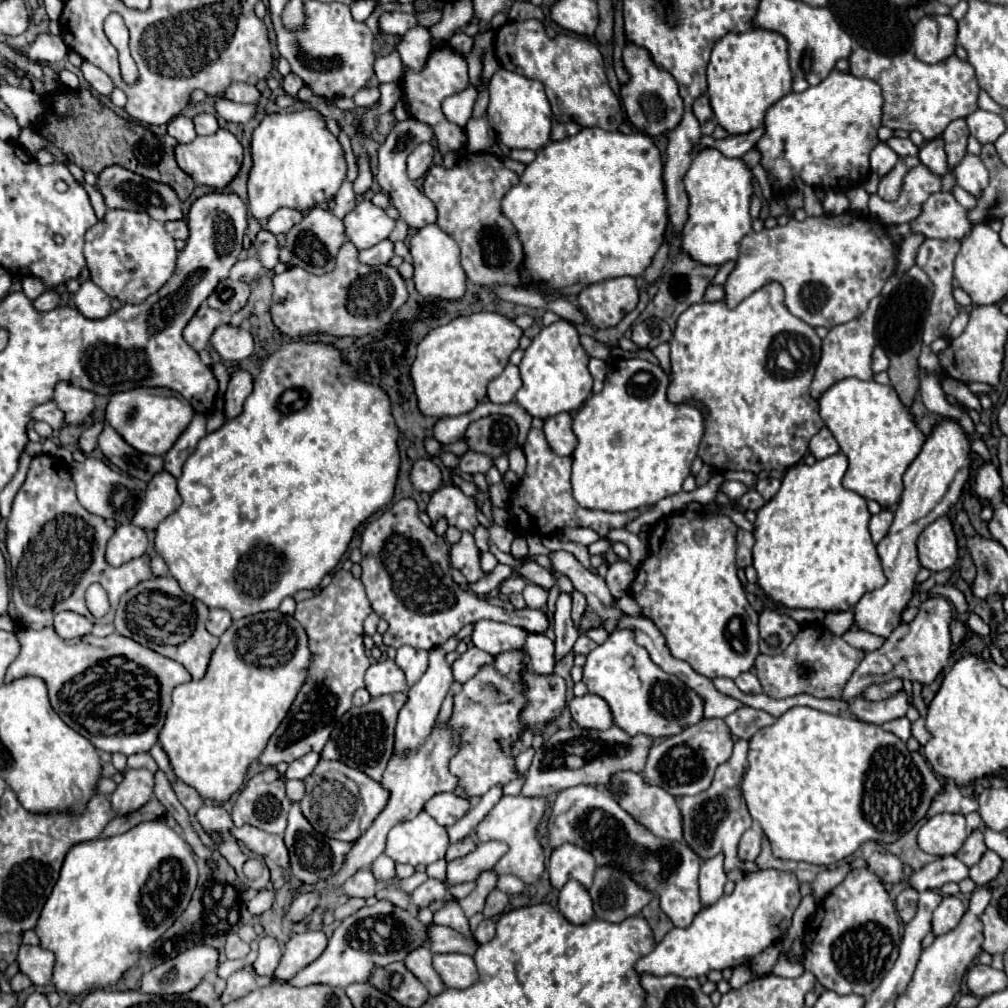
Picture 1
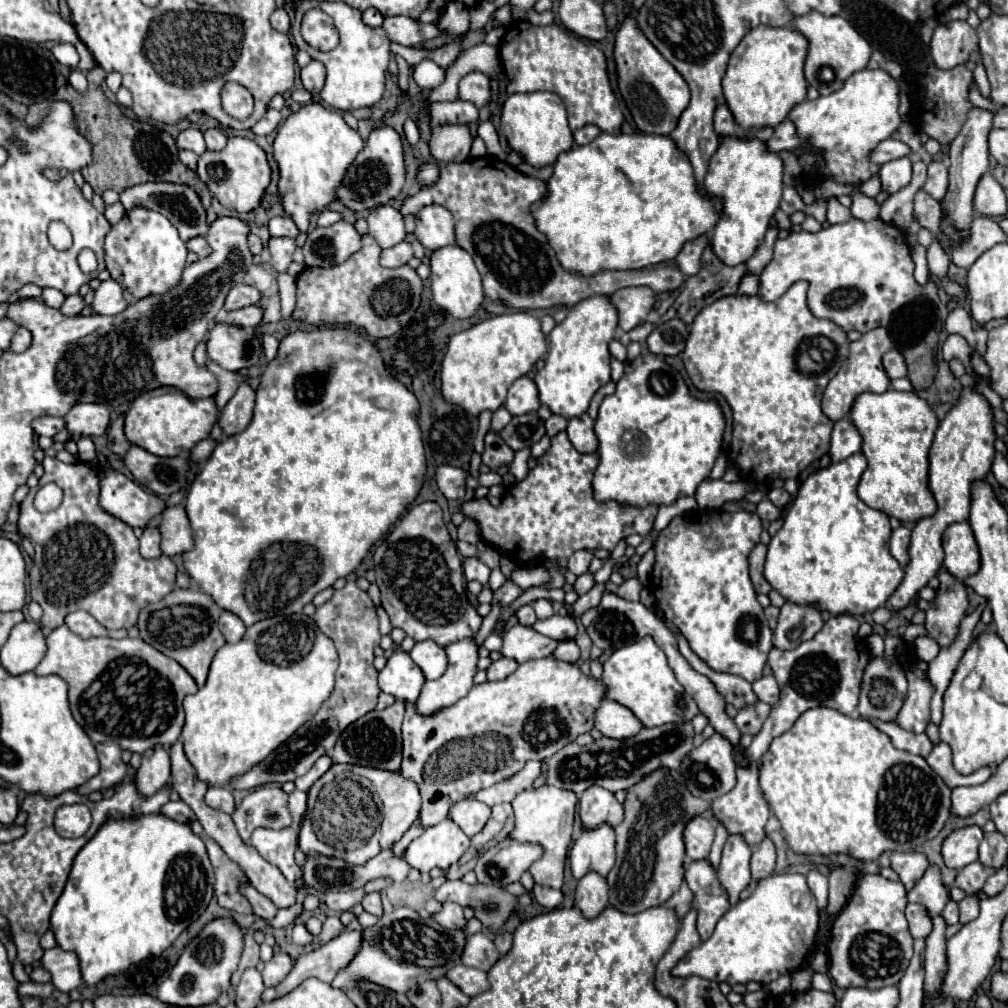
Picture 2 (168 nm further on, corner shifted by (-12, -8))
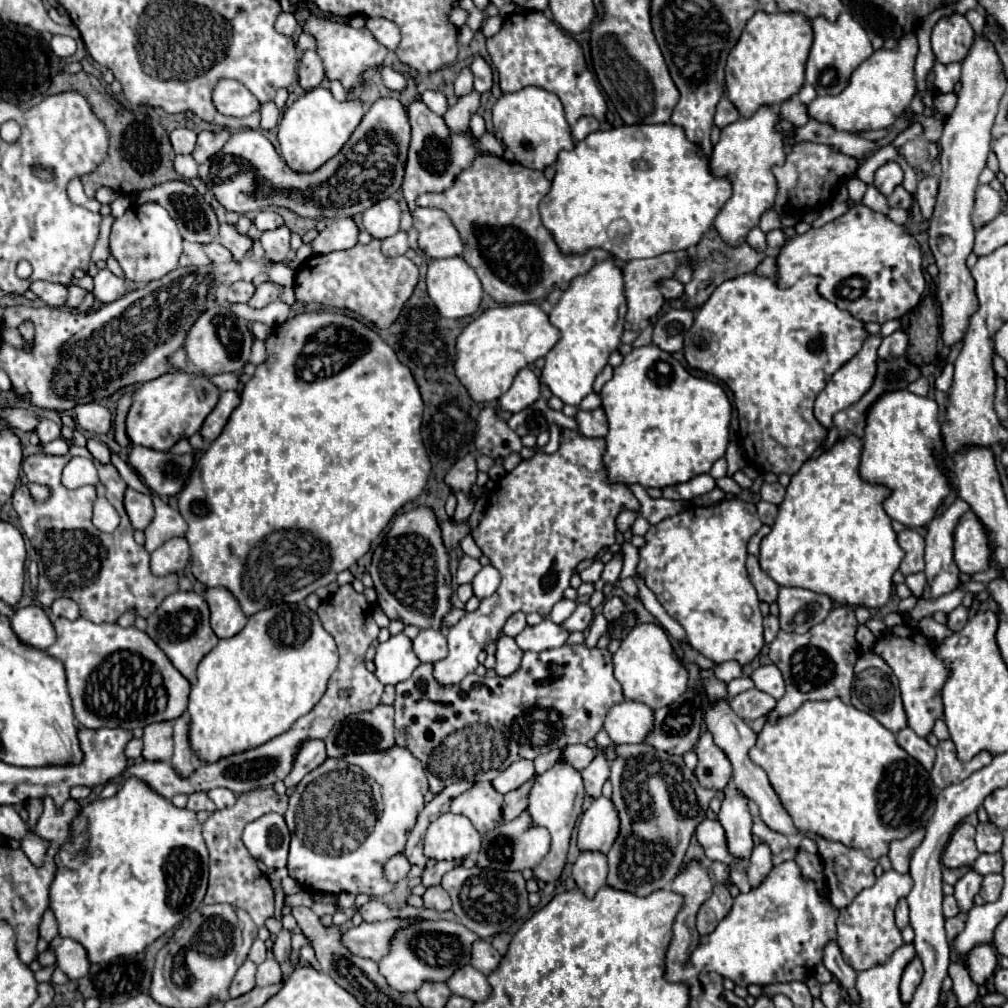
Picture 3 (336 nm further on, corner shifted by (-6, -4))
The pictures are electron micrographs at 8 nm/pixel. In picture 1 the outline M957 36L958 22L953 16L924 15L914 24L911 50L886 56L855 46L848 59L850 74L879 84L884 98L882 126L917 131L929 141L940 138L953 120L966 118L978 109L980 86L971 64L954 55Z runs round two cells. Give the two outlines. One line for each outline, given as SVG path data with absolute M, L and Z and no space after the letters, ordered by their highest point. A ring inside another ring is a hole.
M924 15L914 24L912 51L925 64L938 64L954 55L958 22L953 16Z
M855 46L848 61L850 62L850 74L863 78L869 78L879 84L884 103L882 106L882 126L892 130L907 130L907 132L920 132L926 141L940 138L945 128L957 118L966 118L978 109L978 97L980 92L979 83L975 70L968 61L963 61L958 56L952 55L949 58L938 62L938 64L925 64L921 62L914 51L908 50L899 55L879 55L860 46Z

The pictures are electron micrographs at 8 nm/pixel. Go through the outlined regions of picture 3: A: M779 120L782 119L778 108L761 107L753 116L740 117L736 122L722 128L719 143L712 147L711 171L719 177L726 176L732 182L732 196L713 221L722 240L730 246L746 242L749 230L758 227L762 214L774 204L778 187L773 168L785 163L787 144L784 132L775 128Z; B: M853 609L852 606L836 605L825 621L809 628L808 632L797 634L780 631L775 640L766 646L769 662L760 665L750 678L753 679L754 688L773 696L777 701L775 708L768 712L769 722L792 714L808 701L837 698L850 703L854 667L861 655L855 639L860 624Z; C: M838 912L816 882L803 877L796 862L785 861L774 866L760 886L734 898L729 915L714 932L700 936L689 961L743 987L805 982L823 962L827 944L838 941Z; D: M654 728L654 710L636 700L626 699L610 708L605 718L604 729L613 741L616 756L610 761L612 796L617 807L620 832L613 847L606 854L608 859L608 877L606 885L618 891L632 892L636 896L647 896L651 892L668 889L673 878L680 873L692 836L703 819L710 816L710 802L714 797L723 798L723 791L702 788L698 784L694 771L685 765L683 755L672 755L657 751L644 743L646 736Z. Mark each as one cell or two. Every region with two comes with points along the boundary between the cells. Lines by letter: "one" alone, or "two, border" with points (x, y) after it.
A: one
B: two, border (769, 662), (780, 671), (784, 679), (784, 694), (777, 701)
C: one
D: two, border (643, 743), (628, 743), (613, 744)

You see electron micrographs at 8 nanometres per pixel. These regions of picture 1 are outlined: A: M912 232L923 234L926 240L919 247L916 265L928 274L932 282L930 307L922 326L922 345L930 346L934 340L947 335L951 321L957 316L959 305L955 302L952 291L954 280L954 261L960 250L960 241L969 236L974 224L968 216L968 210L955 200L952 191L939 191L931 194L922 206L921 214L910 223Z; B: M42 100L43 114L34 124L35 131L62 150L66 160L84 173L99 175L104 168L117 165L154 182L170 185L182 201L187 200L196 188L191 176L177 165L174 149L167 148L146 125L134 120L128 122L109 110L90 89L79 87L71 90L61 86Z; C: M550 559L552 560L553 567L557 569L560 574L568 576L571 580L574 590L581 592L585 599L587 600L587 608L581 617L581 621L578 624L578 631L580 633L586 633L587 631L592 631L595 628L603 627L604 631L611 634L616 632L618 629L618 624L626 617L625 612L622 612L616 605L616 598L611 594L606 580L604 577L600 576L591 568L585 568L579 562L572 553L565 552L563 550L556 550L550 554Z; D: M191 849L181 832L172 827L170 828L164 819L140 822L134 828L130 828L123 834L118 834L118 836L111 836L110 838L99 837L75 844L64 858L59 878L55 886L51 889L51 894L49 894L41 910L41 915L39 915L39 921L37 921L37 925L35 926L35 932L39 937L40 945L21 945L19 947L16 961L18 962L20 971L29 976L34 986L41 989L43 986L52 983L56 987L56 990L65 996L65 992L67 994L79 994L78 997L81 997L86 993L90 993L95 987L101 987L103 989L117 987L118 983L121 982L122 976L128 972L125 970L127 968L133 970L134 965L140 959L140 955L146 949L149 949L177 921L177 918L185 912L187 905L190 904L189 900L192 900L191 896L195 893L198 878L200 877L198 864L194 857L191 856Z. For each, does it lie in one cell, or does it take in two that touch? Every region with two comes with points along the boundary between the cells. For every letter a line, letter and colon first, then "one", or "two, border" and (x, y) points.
A: two, border (926, 239), (956, 239), (959, 241)
B: one
C: one
D: two, border (40, 945), (54, 955), (52, 982)

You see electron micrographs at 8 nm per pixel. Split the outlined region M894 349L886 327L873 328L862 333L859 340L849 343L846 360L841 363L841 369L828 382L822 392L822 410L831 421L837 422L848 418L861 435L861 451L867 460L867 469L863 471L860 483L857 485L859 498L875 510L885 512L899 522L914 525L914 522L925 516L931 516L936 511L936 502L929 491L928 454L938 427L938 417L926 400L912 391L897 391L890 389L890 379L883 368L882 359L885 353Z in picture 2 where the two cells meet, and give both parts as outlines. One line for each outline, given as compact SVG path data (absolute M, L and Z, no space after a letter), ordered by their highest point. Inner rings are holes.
M886 327L873 328L862 333L859 340L849 343L846 360L841 363L841 369L828 382L822 392L822 410L831 421L837 422L848 418L849 410L858 394L865 392L882 393L890 389L890 379L883 368L882 359L885 353L894 349Z
M914 390L865 392L855 397L848 419L861 435L861 451L867 460L867 469L857 485L859 498L910 526L935 513L936 502L928 486L928 454L939 422L927 401Z

